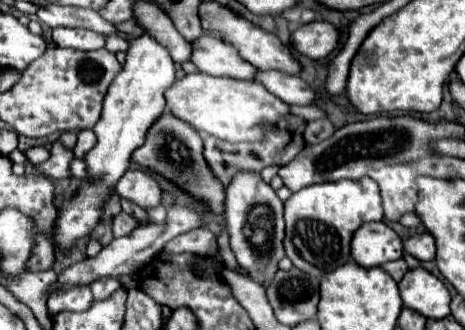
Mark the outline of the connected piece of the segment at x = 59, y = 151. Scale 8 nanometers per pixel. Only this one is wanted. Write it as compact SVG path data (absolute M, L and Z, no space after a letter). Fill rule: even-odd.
M54 142L52 150L50 150L50 158L44 164L38 164L36 172L46 178L52 178L52 180L72 178L72 174L70 174L72 160L74 160L74 154L70 150L66 150L60 142Z

